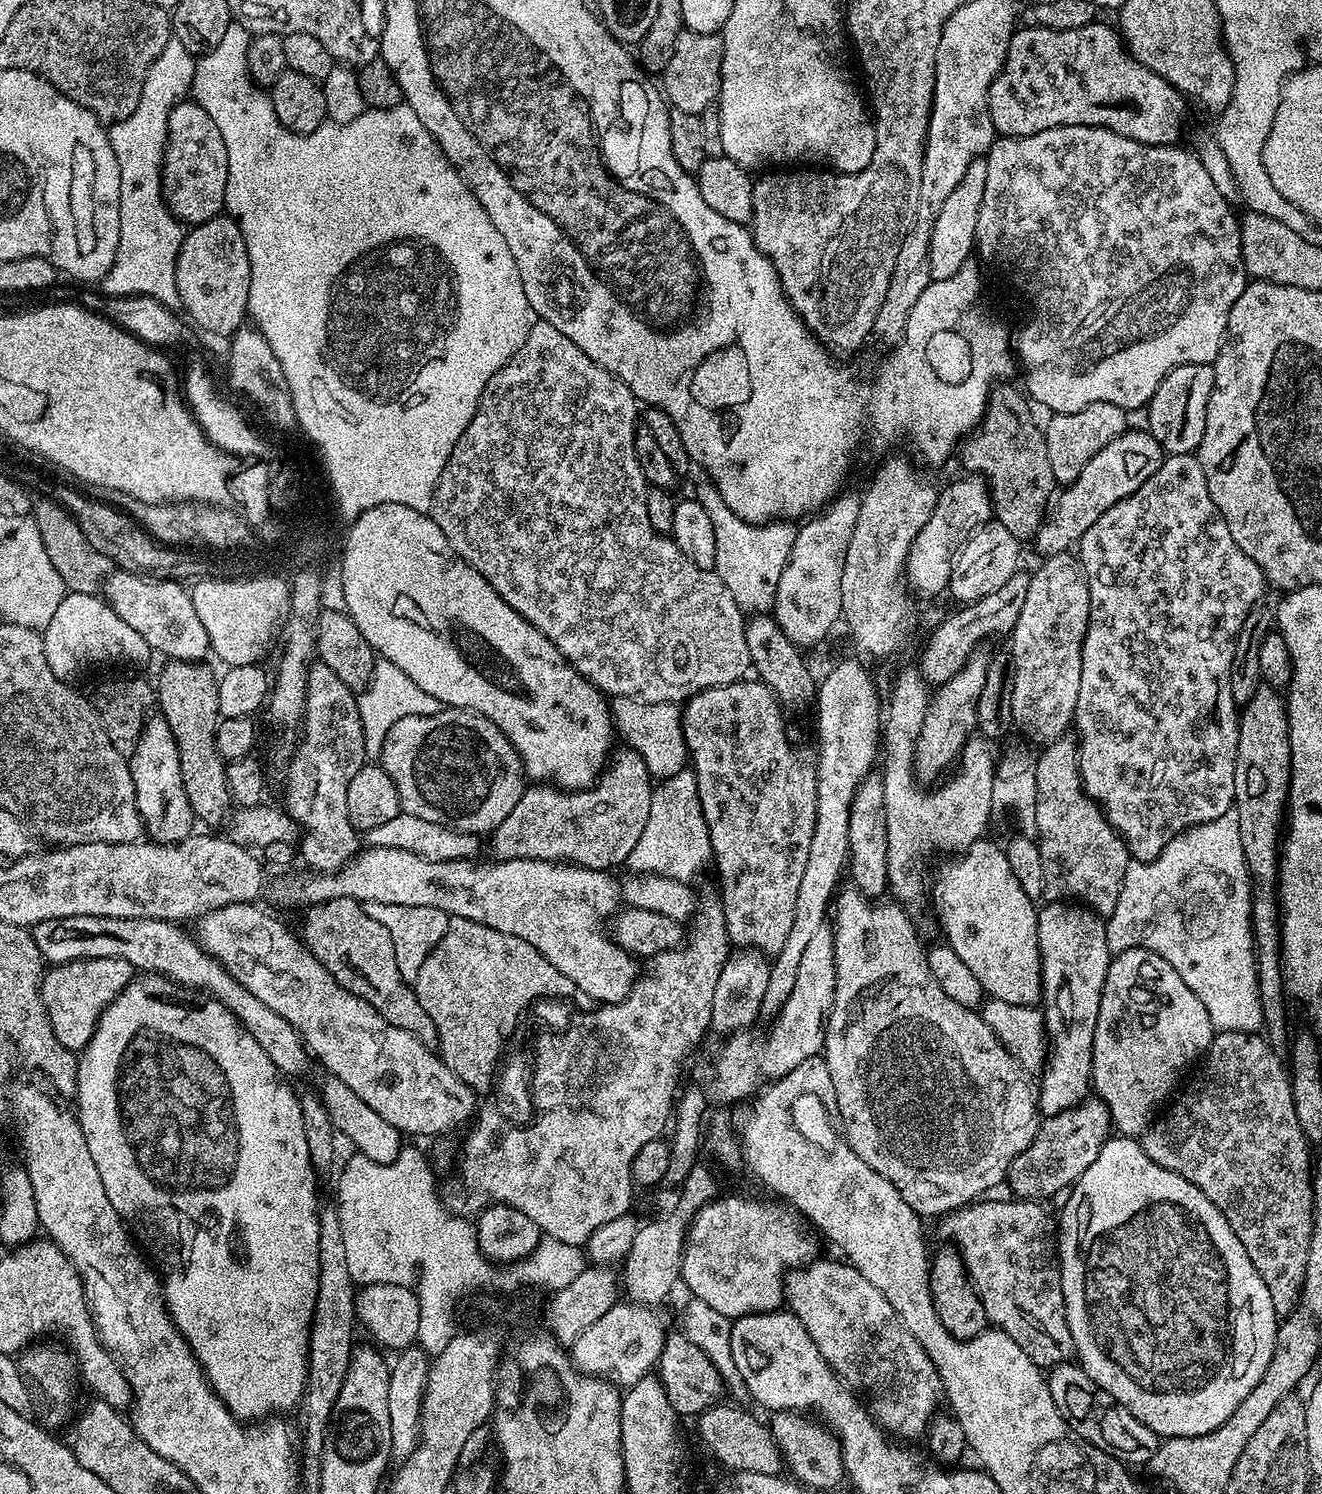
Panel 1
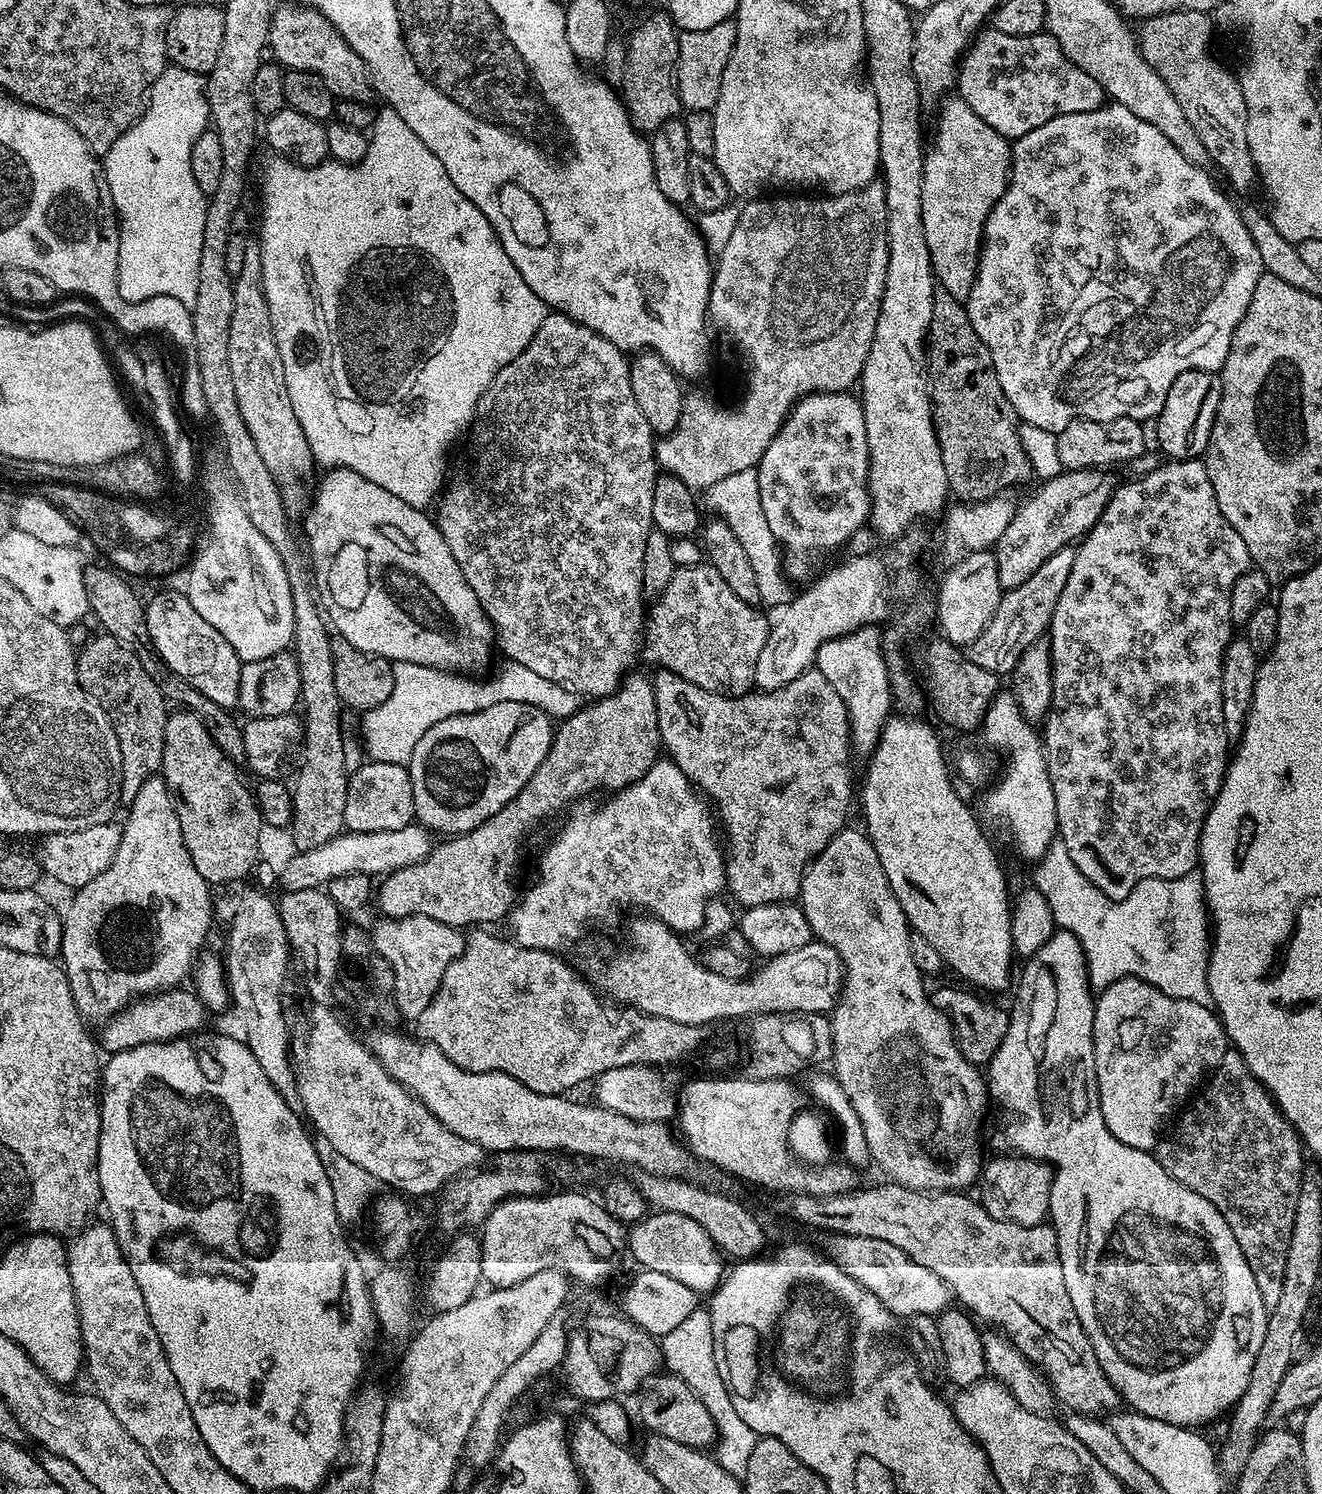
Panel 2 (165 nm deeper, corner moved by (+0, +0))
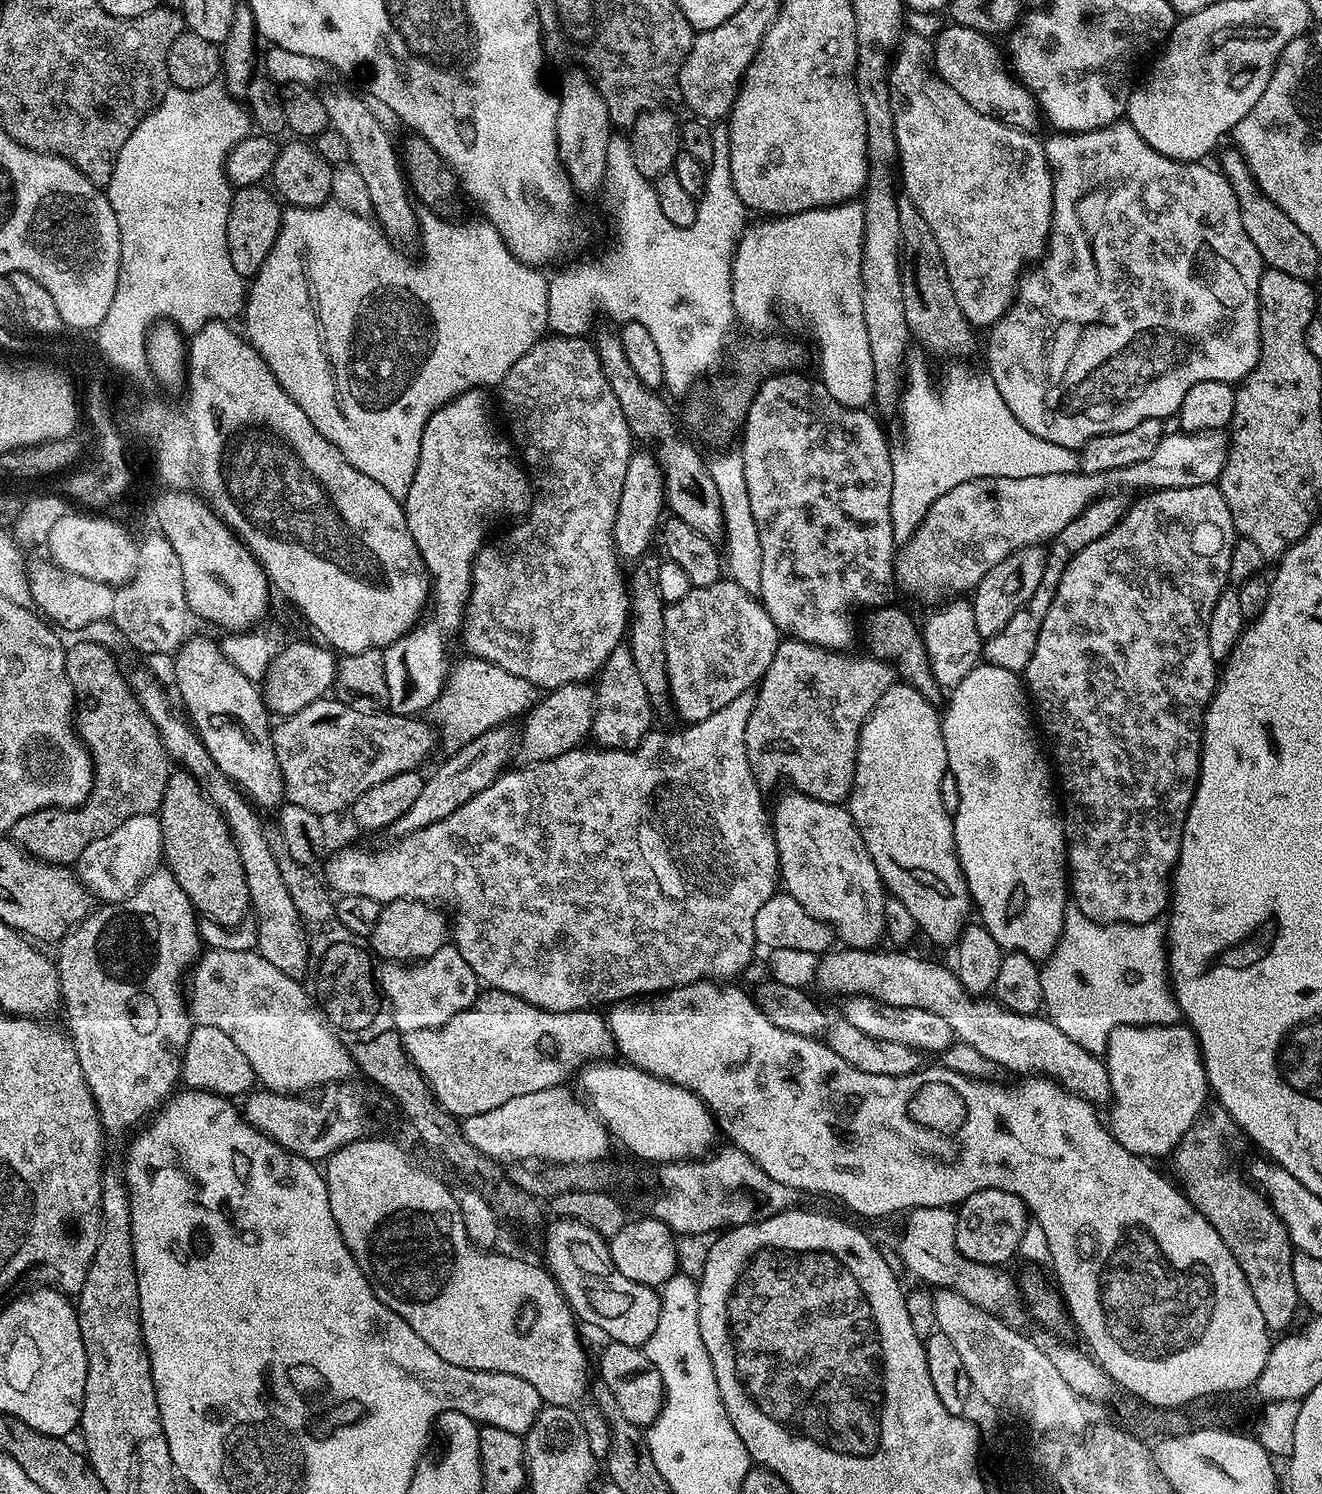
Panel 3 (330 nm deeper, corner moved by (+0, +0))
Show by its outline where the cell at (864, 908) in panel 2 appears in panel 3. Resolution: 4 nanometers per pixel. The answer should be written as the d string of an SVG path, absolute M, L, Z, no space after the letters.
M788 790L788 793L781 798L776 804L776 809L771 809L771 819L774 821L774 835L776 837L776 852L780 855L780 879L782 881L782 888L785 893L793 896L806 910L807 914L818 918L822 922L832 925L832 931L837 941L841 940L841 945L850 948L863 948L865 950L872 950L877 947L879 940L885 939L886 933L884 931L884 901L886 899L886 889L884 883L880 881L878 870L874 866L874 858L870 858L870 854L866 850L866 846L860 837L860 831L852 822L852 816L848 813L847 807L839 804L827 804L821 800L810 798L806 794L795 790Z

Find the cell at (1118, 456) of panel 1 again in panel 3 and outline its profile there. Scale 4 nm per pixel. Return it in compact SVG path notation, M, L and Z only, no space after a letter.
M1043 547L1019 548L1017 552L1011 552L994 570L990 570L977 582L974 595L970 603L974 610L974 623L978 626L978 634L981 638L994 636L1018 614L1018 610L1027 605L1028 599L1038 590L1038 582L1042 582L1042 574L1046 566L1046 552Z

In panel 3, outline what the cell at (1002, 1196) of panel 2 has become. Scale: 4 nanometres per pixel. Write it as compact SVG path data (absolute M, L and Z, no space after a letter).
M997 1188L978 1190L958 1205L956 1212L958 1250L975 1264L1007 1265L1007 1260L1019 1253L1020 1243L1029 1221L1030 1213L1022 1198Z

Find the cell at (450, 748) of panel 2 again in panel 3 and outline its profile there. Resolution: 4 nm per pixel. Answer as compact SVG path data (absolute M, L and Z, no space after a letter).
M588 682L567 684L551 689L545 698L537 699L523 717L524 729L518 732L518 752L525 756L529 765L558 758L570 750L581 747L589 739L592 719L596 709L596 694Z

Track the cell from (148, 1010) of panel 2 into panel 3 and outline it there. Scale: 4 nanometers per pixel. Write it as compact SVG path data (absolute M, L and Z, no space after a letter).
M196 1024L193 1027L190 1042L184 1048L184 1061L180 1063L180 1078L185 1089L212 1092L216 1096L229 1098L251 1093L257 1083L246 1054L242 1054L242 1050L234 1046L233 1040L218 1030L218 1026L209 1024Z

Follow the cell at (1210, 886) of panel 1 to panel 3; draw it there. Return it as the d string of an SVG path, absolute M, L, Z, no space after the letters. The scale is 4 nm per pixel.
M1075 906L1069 907L1068 912L1064 916L1064 929L1060 935L1058 946L1051 956L1048 957L1043 967L1041 967L1040 977L1042 978L1042 994L1044 995L1042 1008L1046 1013L1047 1019L1052 1020L1054 1026L1058 1026L1058 1030L1062 1030L1062 1034L1066 1034L1066 1038L1078 1042L1078 1046L1082 1046L1082 1050L1086 1050L1087 1052L1095 1052L1097 1054L1107 1053L1110 1034L1120 1026L1175 1024L1181 1019L1180 1008L1176 1004L1176 998L1170 983L1166 928L1160 920L1151 920L1145 924L1099 924L1090 918L1086 918L1086 914L1082 914L1079 908Z

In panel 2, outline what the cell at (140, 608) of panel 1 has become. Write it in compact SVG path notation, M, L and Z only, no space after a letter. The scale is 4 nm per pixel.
M160 592L152 601L147 601L144 609L146 626L152 639L152 646L166 662L174 676L180 676L190 686L194 686L210 702L232 710L238 705L238 678L241 660L234 654L234 646L190 606L187 595L180 592Z

